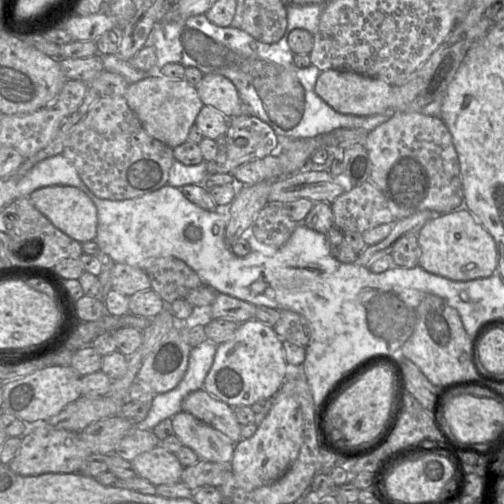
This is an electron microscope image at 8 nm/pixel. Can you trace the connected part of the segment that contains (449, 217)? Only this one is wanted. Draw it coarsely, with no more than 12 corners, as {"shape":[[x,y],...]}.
{"shape":[[465,207],[418,232],[418,265],[453,281],[487,278],[496,242]]}

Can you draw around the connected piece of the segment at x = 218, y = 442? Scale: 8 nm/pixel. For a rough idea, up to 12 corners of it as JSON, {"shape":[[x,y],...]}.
{"shape":[[185,411],[174,434],[200,459],[229,465],[236,444]]}

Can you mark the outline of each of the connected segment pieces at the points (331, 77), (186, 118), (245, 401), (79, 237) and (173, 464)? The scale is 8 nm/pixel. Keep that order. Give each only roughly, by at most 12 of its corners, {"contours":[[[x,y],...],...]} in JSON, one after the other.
{"contours":[[[335,69],[314,90],[341,114],[392,112],[392,86]],[[161,74],[123,97],[147,134],[172,149],[204,106],[196,86]],[[257,319],[218,344],[203,388],[232,407],[274,397],[283,342]],[[48,186],[29,199],[79,243],[95,240],[97,208],[82,190]],[[161,443],[131,463],[155,486],[182,481],[185,468]]]}

